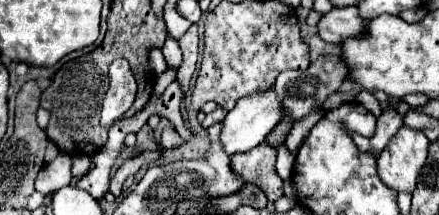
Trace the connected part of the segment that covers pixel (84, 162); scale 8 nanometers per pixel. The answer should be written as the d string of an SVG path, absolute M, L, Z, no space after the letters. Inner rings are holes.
M88 155L74 157L74 163L72 163L72 175L74 175L76 179L82 177L88 169L90 169L90 157L88 157Z

